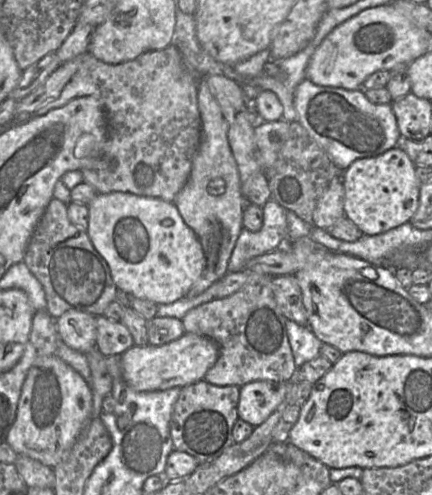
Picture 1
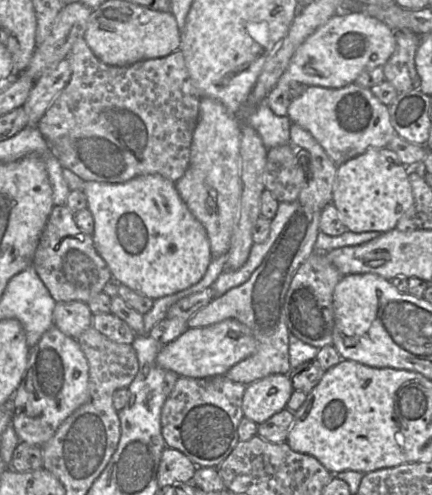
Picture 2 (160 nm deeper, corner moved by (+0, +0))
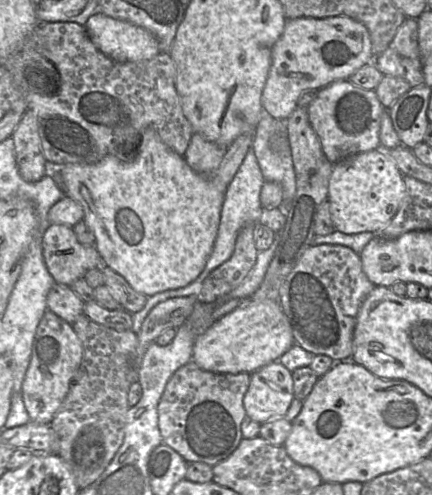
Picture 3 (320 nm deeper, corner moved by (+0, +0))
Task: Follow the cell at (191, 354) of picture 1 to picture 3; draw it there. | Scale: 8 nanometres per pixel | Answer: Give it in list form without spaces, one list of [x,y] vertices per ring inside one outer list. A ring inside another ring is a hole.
[[[251,300],[221,319],[198,336],[193,346],[193,361],[203,370],[219,374],[254,373],[278,361],[296,342],[291,325],[277,300]]]

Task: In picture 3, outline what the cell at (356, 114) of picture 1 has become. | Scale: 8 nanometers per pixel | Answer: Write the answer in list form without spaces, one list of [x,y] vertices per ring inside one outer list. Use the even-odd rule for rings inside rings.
[[[338,80],[320,89],[307,110],[322,151],[332,164],[381,147],[380,122],[385,108],[374,90],[363,89],[349,80]]]

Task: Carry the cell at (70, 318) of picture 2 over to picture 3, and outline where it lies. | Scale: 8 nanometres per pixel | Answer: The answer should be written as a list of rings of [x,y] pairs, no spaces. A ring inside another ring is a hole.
[[[54,283],[47,296],[48,310],[70,324],[84,314],[84,304],[71,287],[63,284]]]

